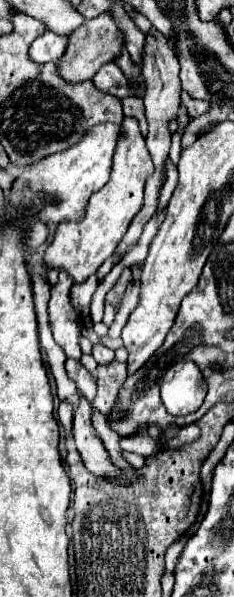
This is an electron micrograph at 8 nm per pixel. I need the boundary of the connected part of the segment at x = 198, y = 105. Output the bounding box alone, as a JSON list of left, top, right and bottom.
[181,91,209,113]

